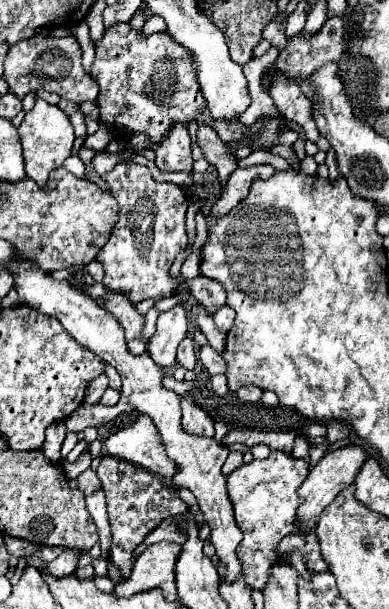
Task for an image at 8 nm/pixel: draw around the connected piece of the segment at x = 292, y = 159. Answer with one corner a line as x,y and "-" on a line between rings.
277,145
270,152
284,157
293,169
300,169
300,162
291,146

